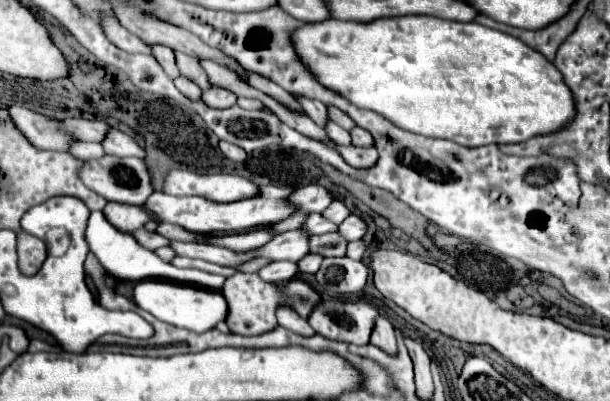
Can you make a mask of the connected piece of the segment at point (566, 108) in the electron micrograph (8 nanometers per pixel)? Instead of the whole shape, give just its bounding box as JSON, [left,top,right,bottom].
[294,16,576,148]

